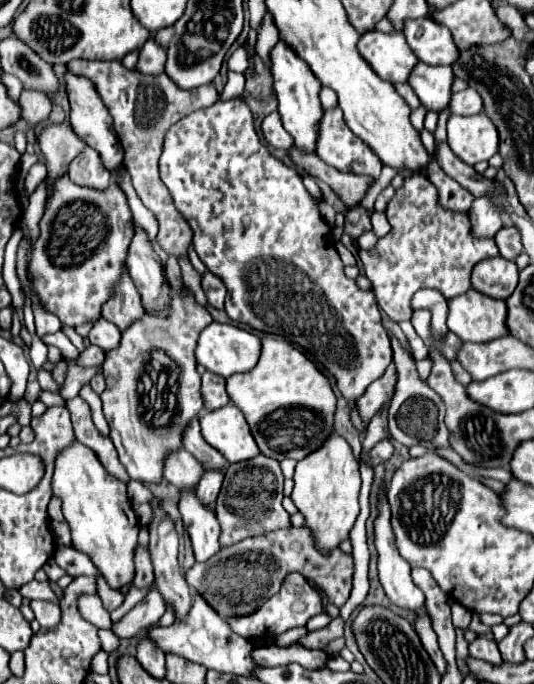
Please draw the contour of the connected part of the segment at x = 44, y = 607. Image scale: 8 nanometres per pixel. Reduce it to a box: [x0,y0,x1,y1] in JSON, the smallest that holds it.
[31,600,61,628]

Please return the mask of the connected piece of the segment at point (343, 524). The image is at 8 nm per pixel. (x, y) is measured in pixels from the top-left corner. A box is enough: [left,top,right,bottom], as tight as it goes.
[291,432,359,554]

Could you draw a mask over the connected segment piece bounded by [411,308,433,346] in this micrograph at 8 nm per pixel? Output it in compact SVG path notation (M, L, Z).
M415 310L415 314L413 314L413 318L411 318L411 324L413 324L413 328L417 330L417 334L425 340L425 344L427 346L431 346L433 342L431 342L431 330L429 330L429 318L431 318L431 312L429 310Z

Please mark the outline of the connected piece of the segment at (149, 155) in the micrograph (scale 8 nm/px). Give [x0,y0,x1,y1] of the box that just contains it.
[67,58,217,258]

